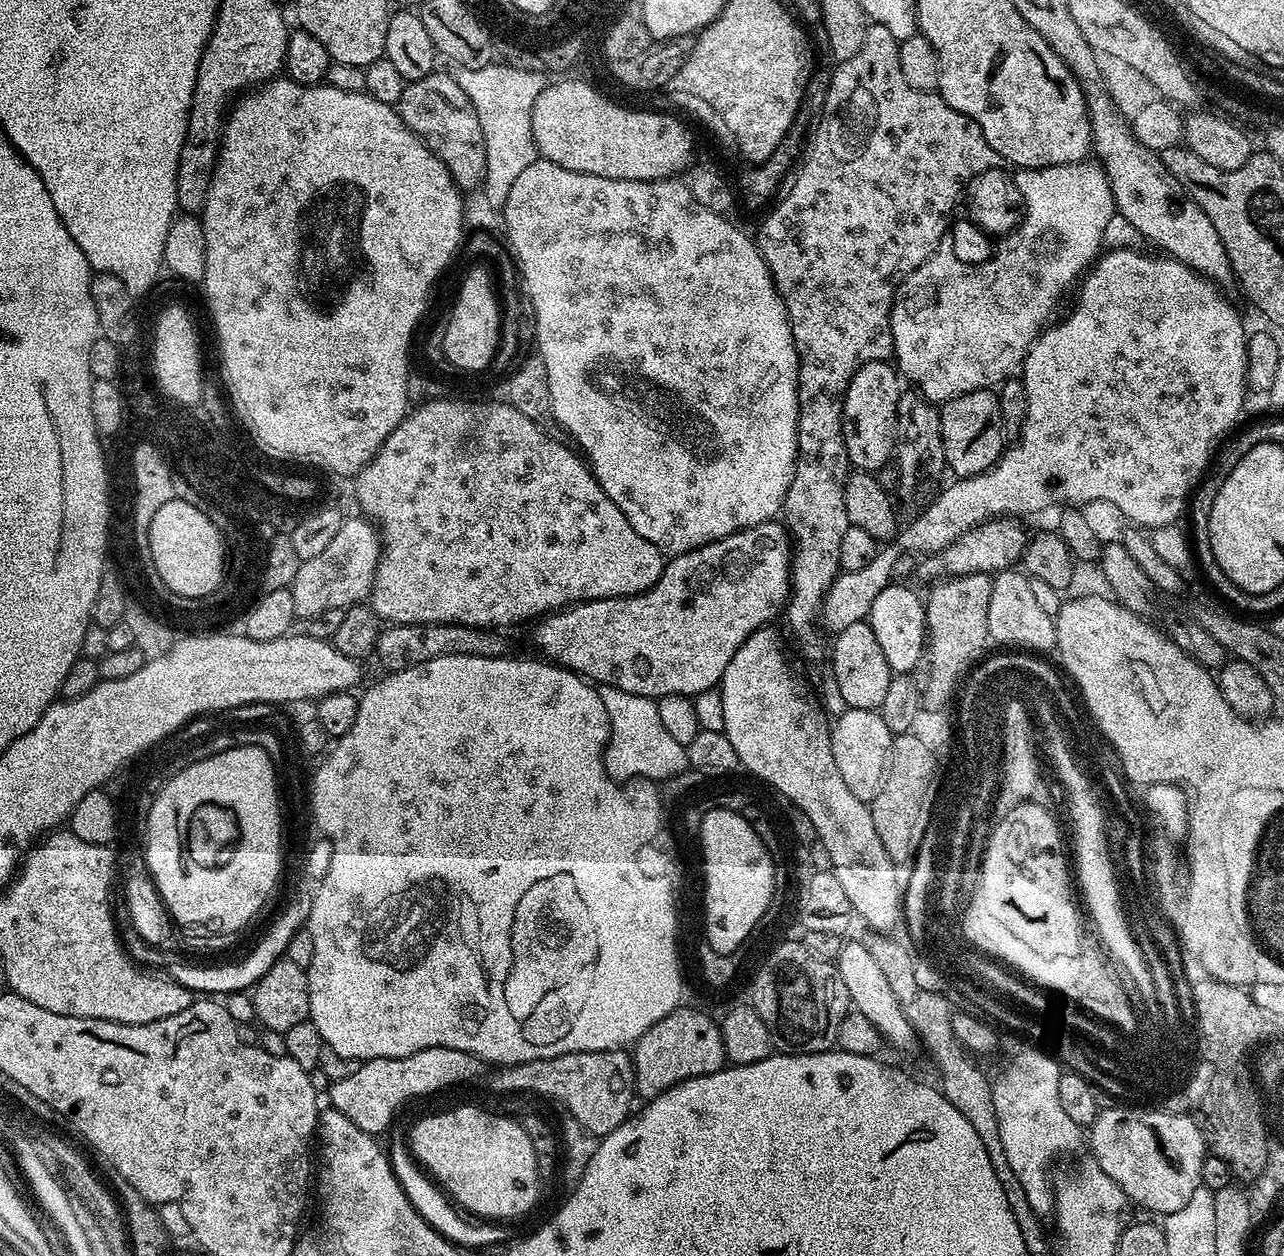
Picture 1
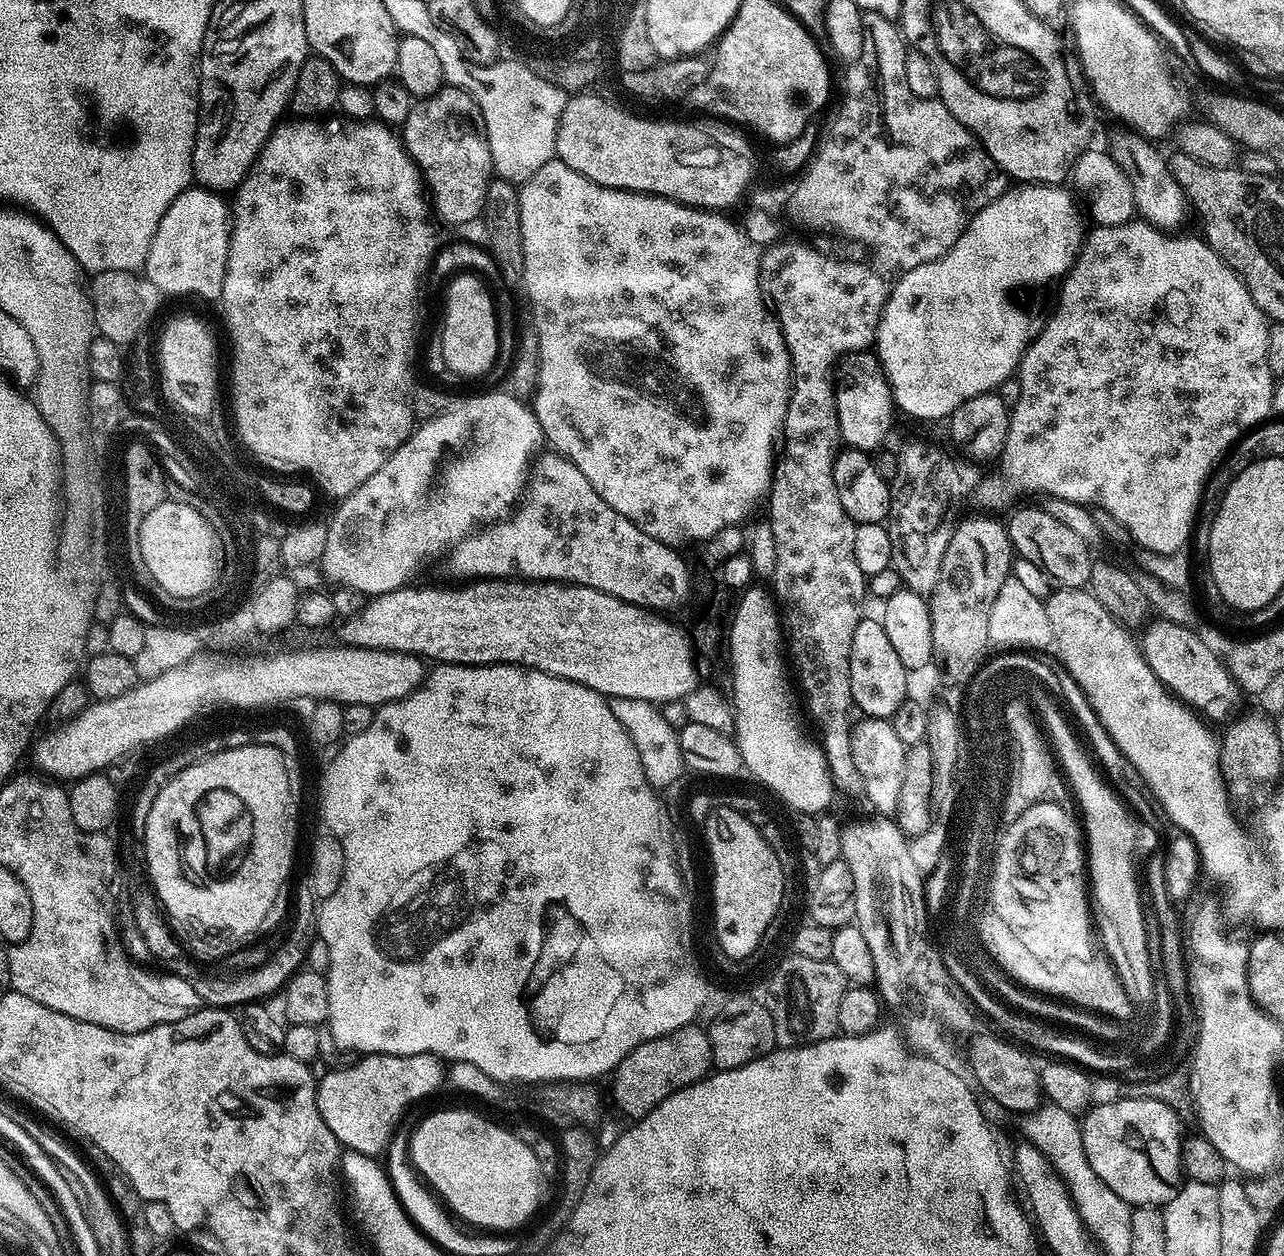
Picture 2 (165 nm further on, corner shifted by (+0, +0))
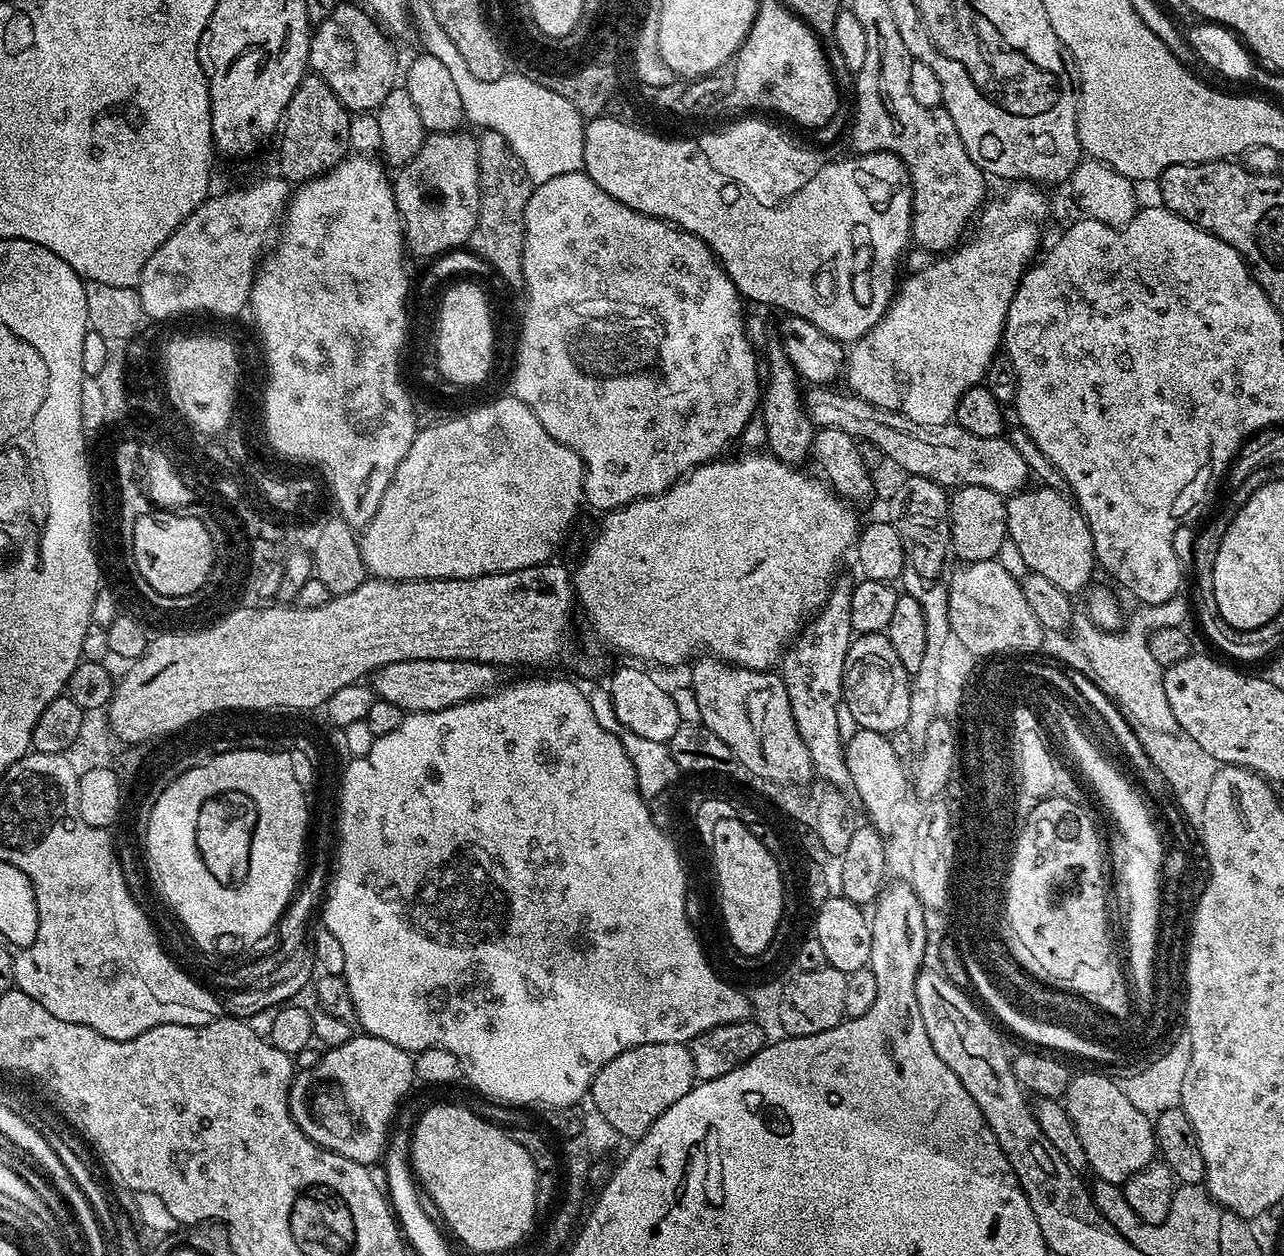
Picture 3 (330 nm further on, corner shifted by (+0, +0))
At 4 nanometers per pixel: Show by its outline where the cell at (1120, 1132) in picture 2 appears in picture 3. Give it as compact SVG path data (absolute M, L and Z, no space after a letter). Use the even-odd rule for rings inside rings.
M1096 1072L1073 1075L1062 1103L1074 1122L1074 1130L1078 1130L1078 1138L1082 1138L1088 1168L1096 1171L1099 1179L1123 1185L1135 1172L1153 1163L1158 1152L1153 1121L1118 1090L1112 1076L1099 1076Z

